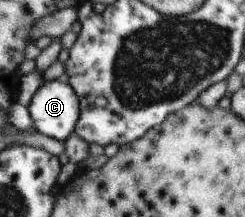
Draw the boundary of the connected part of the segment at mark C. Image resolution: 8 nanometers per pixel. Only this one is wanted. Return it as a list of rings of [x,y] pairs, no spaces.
[[[66,80],[43,81],[27,107],[36,131],[65,143],[81,118],[78,92]]]

